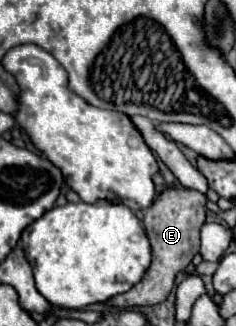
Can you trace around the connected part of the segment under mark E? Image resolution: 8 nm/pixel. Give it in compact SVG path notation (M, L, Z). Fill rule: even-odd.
M167 187L165 191L159 193L159 197L153 201L153 205L145 211L143 217L143 225L153 247L151 267L145 271L143 279L137 285L133 285L127 293L109 299L109 305L123 309L131 305L155 305L165 301L175 283L175 275L183 271L199 253L199 229L205 223L207 215L205 203L207 203L205 193L187 187Z

